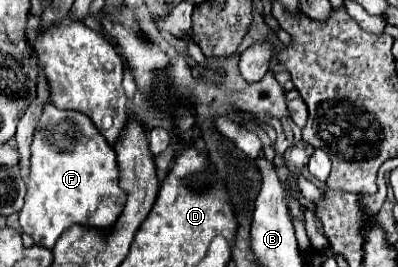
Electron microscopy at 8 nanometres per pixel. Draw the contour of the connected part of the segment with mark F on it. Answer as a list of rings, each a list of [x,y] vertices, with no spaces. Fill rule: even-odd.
[[[46,103],[30,151],[28,191],[20,211],[20,225],[36,245],[52,249],[58,237],[72,225],[112,231],[126,203],[126,193],[118,185],[120,171],[114,149],[102,139],[90,117],[78,111],[60,111]]]

